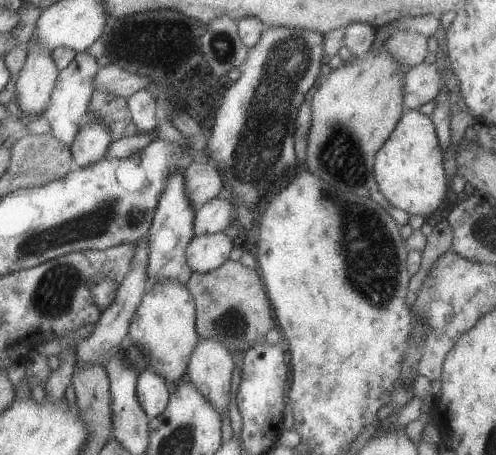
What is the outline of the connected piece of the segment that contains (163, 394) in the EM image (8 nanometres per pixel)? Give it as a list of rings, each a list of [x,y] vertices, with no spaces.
[[[145,368],[136,378],[136,397],[143,412],[153,419],[165,410],[169,390],[161,377]]]

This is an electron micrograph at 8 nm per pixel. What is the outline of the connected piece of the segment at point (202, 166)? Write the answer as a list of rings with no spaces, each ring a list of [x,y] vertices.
[[[191,161],[182,175],[185,196],[194,211],[204,202],[222,194],[220,174],[211,162]]]

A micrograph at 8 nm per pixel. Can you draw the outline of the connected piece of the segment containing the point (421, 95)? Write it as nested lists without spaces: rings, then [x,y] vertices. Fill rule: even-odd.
[[[423,62],[405,68],[402,74],[402,106],[404,110],[419,109],[429,100],[434,100],[443,81],[434,64]]]

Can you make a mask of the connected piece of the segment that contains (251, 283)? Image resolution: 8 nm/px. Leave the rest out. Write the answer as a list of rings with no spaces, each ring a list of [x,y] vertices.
[[[227,260],[221,266],[206,273],[192,272],[190,280],[184,285],[190,292],[195,307],[195,328],[198,338],[219,341],[228,348],[232,356],[233,353],[247,351],[271,327],[277,327],[260,273],[243,266],[239,261]]]

